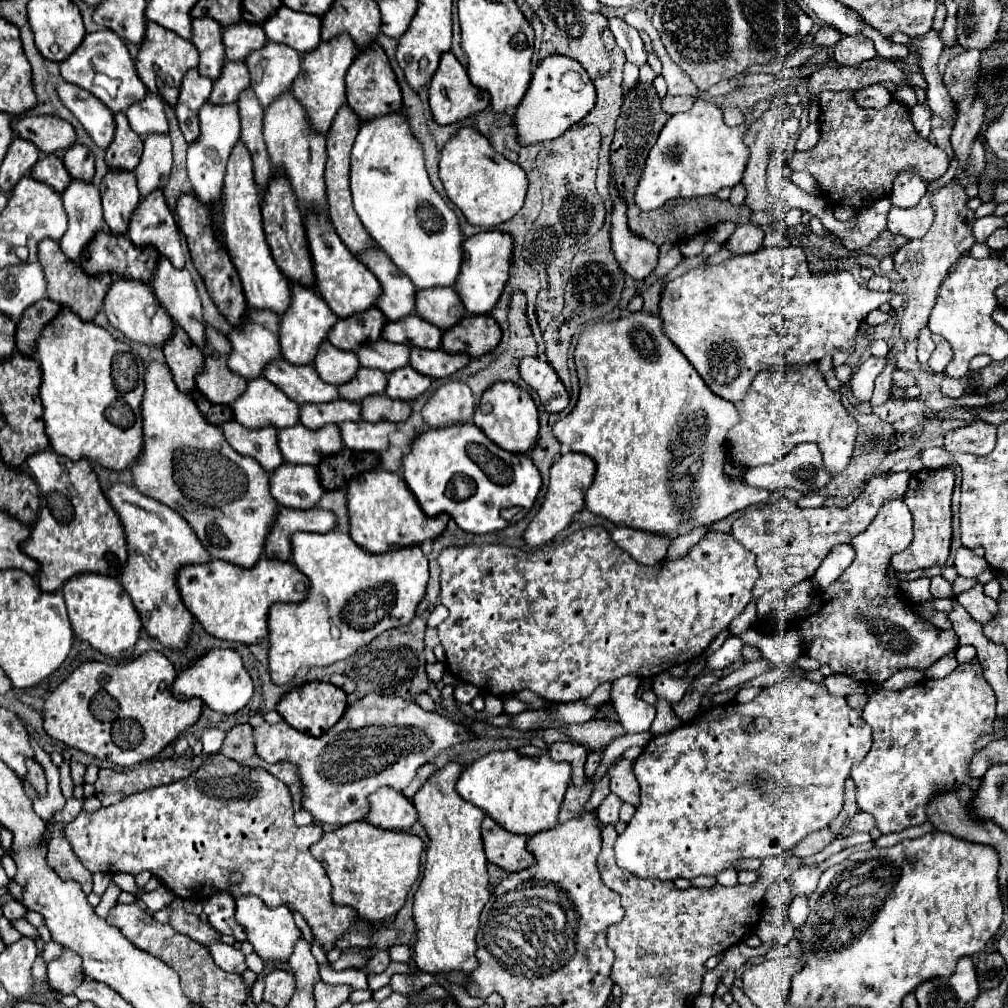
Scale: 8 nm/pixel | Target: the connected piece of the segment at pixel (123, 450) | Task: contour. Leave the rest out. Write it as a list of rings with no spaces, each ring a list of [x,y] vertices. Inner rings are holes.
[[[68,306],[44,326],[36,340],[34,358],[42,370],[40,398],[44,406],[46,436],[52,448],[66,458],[88,458],[110,470],[128,468],[142,450],[142,414],[140,402],[144,394],[144,366],[130,344],[116,340],[106,328],[78,318]]]

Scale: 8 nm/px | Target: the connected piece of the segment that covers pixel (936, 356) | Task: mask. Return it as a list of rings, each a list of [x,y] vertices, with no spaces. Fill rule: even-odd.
[[[942,340],[942,342],[936,346],[934,354],[930,356],[928,364],[930,364],[930,368],[932,368],[936,374],[940,374],[940,372],[944,372],[944,368],[948,366],[950,360],[952,360],[952,346],[950,346],[948,340]]]

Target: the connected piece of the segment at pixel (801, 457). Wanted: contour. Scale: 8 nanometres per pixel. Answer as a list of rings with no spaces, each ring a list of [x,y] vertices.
[[[798,444],[786,456],[782,456],[778,462],[768,464],[768,466],[750,468],[748,474],[744,476],[744,482],[748,482],[750,486],[756,486],[756,488],[764,488],[764,490],[770,490],[770,492],[794,488],[802,494],[818,492],[822,486],[828,484],[828,480],[830,480],[830,474],[822,466],[822,454],[820,454],[816,444]]]

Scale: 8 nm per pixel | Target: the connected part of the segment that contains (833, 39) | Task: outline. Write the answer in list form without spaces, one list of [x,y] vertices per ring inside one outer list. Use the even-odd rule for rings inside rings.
[[[824,24],[824,26],[818,30],[818,34],[816,34],[814,38],[810,38],[810,42],[818,44],[818,46],[836,46],[836,42],[838,42],[840,38],[842,38],[842,32],[838,34],[836,28]]]

